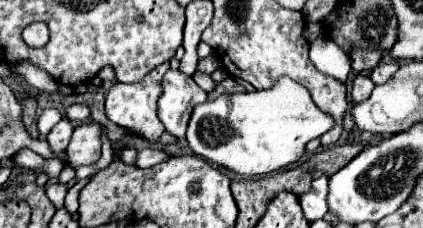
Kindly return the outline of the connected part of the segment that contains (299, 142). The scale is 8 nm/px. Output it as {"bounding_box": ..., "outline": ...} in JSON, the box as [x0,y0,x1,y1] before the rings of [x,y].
{"bounding_box":[188,77,332,177],"outline":[[[282,77],[276,85],[264,91],[252,91],[252,93],[232,93],[232,95],[220,95],[214,101],[204,101],[194,107],[192,117],[188,121],[188,147],[204,157],[210,163],[222,165],[226,169],[232,169],[238,175],[244,177],[256,177],[256,175],[266,175],[274,173],[280,169],[290,167],[304,155],[304,147],[310,139],[320,137],[332,127],[332,117],[322,113],[310,93],[290,77]]]}

